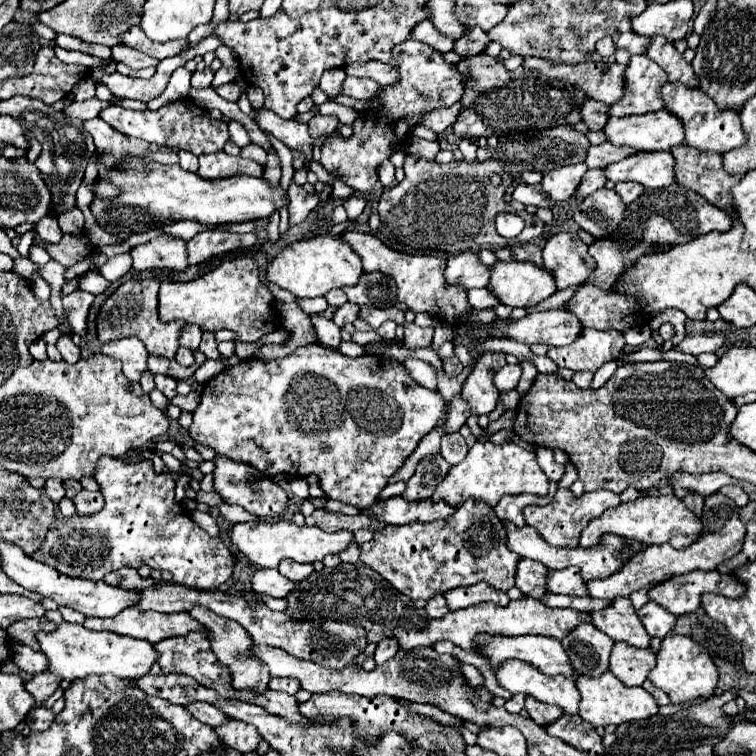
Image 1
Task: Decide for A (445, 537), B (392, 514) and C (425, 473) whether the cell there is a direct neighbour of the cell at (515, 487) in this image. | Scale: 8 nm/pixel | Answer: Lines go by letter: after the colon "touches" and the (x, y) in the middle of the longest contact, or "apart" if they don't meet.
A: touches (478, 500)
B: touches (444, 502)
C: touches (441, 482)

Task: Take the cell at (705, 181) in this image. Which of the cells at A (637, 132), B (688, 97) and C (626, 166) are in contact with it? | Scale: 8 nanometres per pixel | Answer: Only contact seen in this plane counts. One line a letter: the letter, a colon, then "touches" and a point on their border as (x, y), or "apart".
A: touches (677, 146)
B: touches (703, 151)
C: touches (673, 165)

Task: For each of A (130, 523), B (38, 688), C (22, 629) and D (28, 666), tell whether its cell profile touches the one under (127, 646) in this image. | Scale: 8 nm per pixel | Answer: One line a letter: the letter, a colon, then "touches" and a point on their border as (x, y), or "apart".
A: apart
B: touches (54, 674)
C: touches (44, 632)
D: touches (46, 658)

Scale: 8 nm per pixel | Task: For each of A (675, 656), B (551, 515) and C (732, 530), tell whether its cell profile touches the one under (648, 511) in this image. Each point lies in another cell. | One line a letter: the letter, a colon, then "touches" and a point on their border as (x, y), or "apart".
A: apart
B: touches (592, 519)
C: touches (676, 547)

